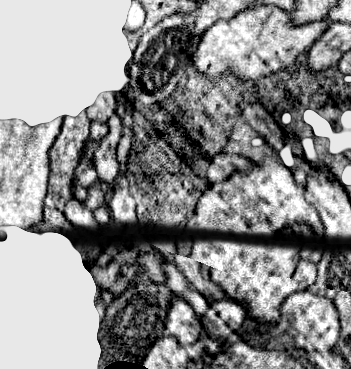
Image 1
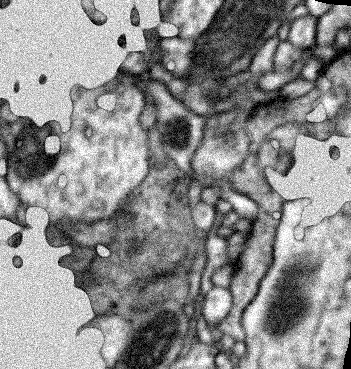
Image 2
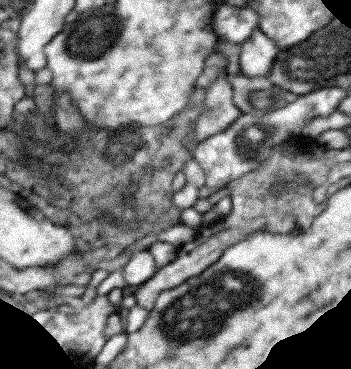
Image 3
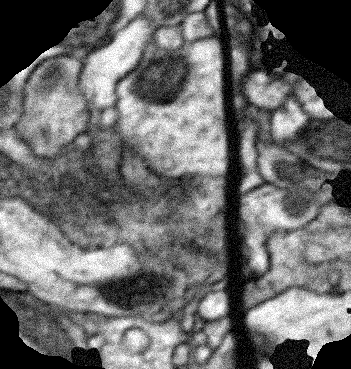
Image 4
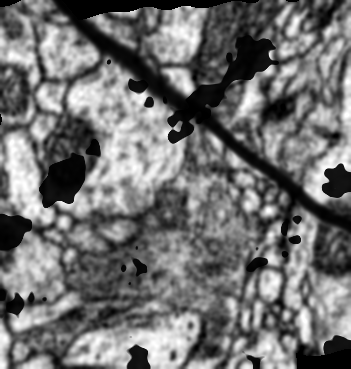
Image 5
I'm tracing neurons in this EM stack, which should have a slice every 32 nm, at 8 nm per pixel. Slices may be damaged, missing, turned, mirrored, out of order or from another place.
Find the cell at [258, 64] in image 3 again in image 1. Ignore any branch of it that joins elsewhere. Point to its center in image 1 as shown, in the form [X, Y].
[181, 321]

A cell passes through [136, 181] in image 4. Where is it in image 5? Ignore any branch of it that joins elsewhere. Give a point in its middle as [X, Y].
[119, 231]

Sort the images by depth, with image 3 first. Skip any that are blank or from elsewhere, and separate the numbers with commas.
3, 5, 4, 2, 1

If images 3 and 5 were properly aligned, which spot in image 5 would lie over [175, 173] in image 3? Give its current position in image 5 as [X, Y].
[227, 192]

